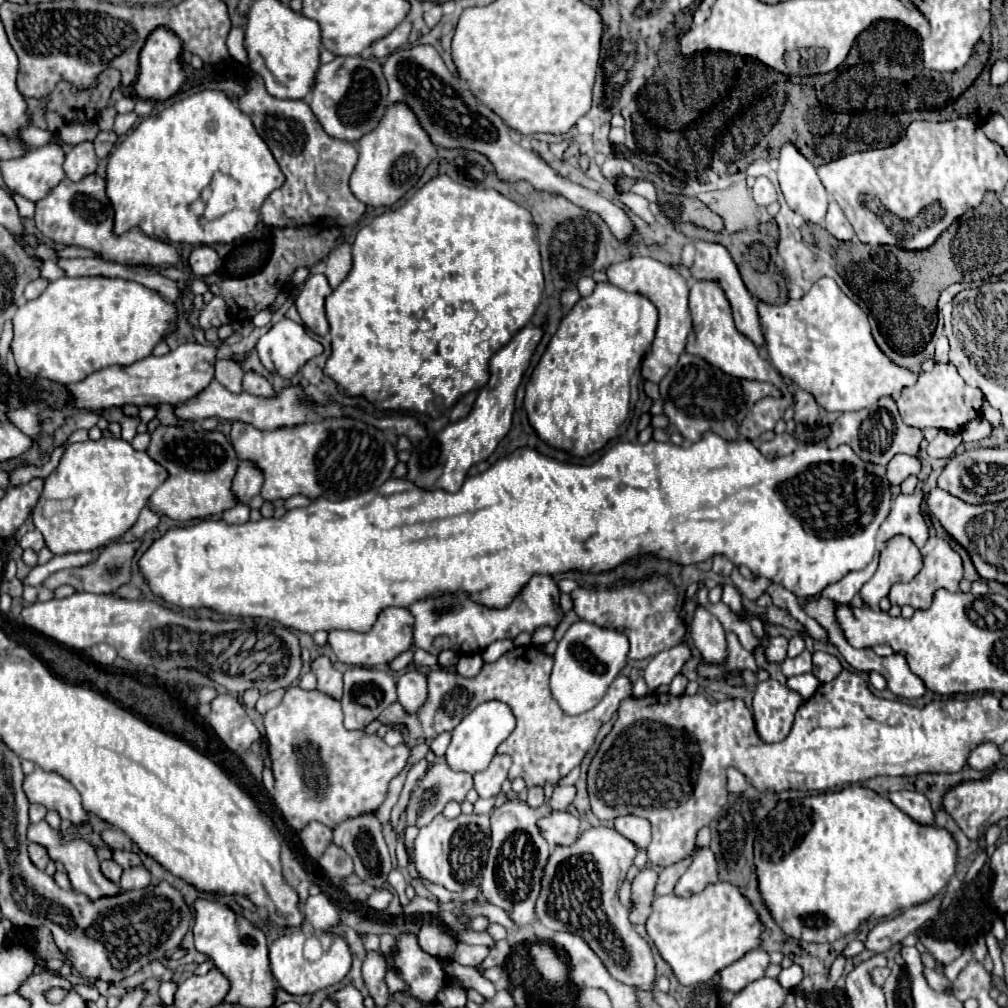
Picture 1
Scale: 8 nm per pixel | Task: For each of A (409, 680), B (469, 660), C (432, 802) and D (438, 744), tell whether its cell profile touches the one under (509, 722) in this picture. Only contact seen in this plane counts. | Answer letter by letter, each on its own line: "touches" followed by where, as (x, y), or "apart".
A: apart
B: apart
C: touches (456, 770)
D: touches (448, 745)

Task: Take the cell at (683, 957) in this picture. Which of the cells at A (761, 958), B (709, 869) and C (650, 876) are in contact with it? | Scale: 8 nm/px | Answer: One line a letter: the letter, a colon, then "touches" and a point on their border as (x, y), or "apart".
A: touches (738, 959)
B: touches (697, 892)
C: touches (650, 910)

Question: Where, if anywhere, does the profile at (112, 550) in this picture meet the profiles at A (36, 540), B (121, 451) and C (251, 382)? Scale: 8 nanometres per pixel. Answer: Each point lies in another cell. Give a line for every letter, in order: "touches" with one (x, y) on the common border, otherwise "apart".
A: apart
B: touches (109, 543)
C: apart

